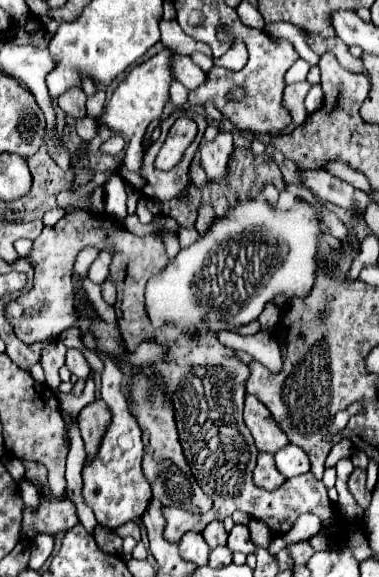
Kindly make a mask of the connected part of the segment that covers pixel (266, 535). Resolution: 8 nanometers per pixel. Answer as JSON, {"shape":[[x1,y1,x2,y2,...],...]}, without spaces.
{"shape":[[250,520,248,522,248,528,250,528,250,536,252,536,252,542,260,548,268,548,274,540,272,532,268,532,266,524,264,522,258,522,258,520]]}

